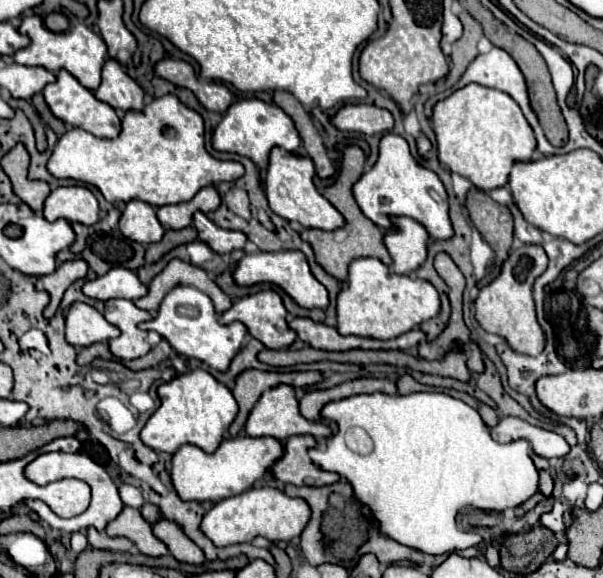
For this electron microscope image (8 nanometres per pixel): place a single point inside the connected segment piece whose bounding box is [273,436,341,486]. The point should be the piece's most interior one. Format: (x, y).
(295, 467)

